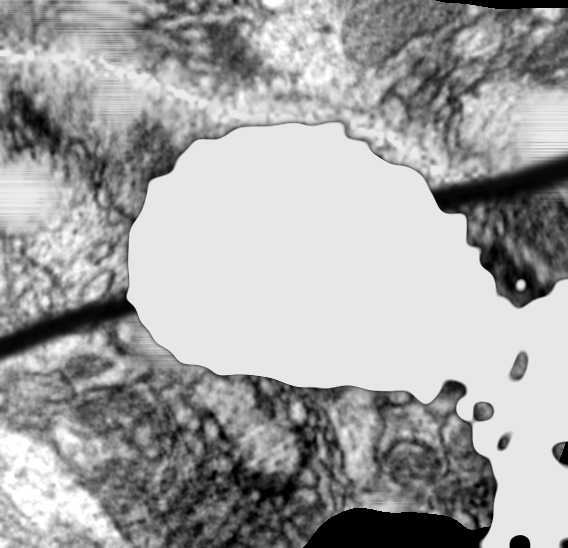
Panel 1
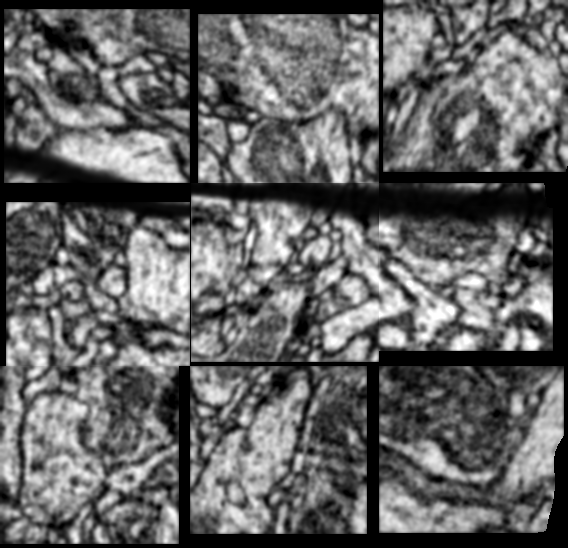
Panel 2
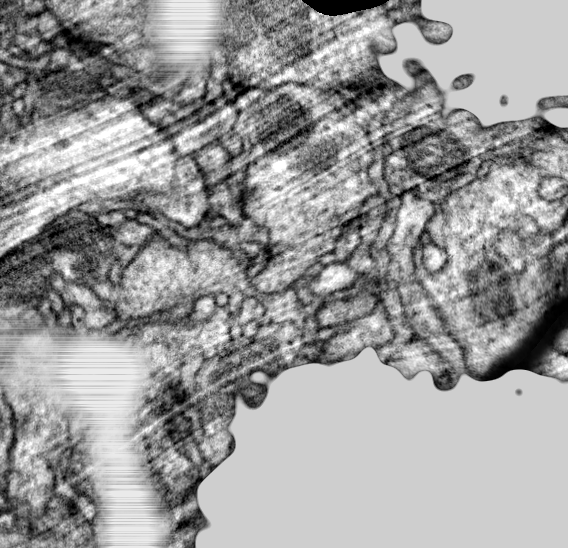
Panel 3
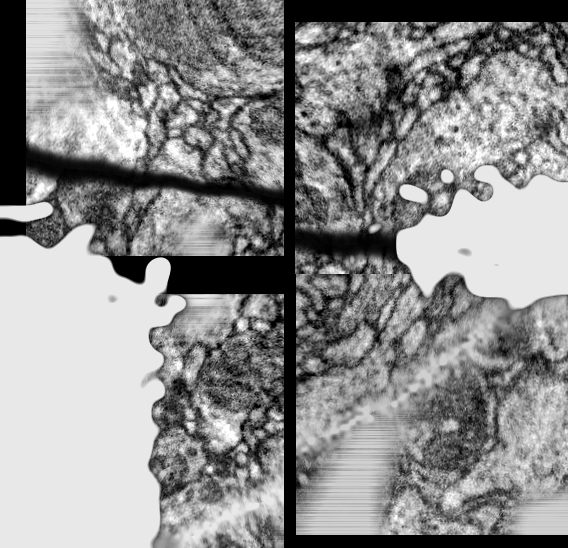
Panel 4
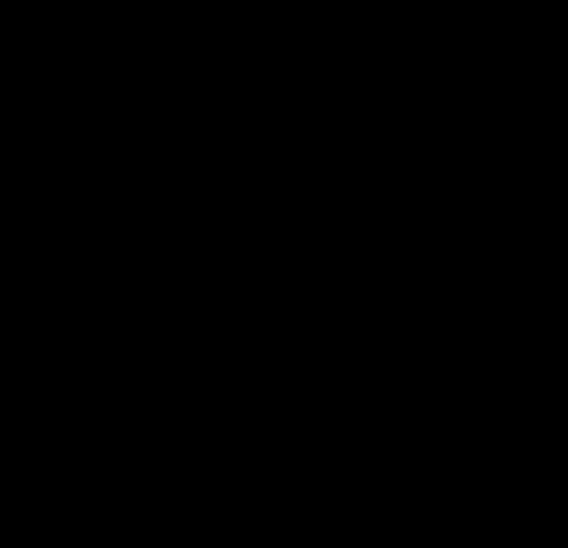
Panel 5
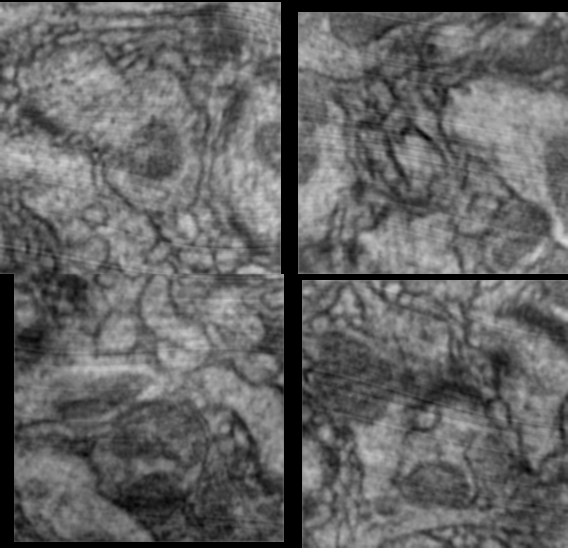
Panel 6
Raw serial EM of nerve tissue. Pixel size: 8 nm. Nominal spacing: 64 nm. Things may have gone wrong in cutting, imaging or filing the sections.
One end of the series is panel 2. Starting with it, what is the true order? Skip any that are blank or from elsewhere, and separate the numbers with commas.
2, 3, 4, 6, 1

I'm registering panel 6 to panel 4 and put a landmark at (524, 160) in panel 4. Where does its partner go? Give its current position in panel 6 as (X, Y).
(52, 141)

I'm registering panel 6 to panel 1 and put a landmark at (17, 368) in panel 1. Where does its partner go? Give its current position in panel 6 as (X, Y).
(65, 398)

